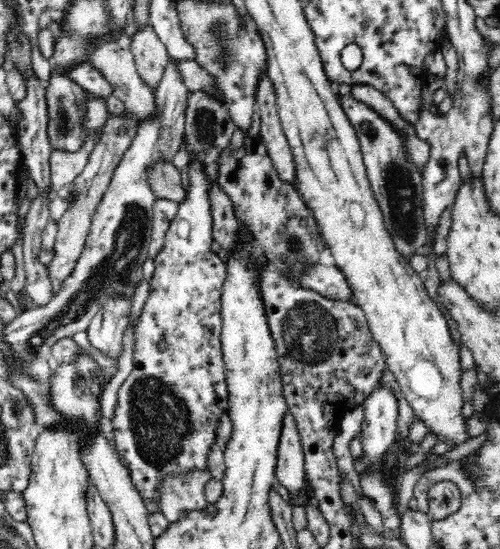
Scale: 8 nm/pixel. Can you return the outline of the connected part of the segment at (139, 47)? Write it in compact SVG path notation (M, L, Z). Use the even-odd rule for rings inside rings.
M151 24L138 27L130 38L132 55L137 65L137 71L154 90L159 86L165 65L170 56L166 46Z

